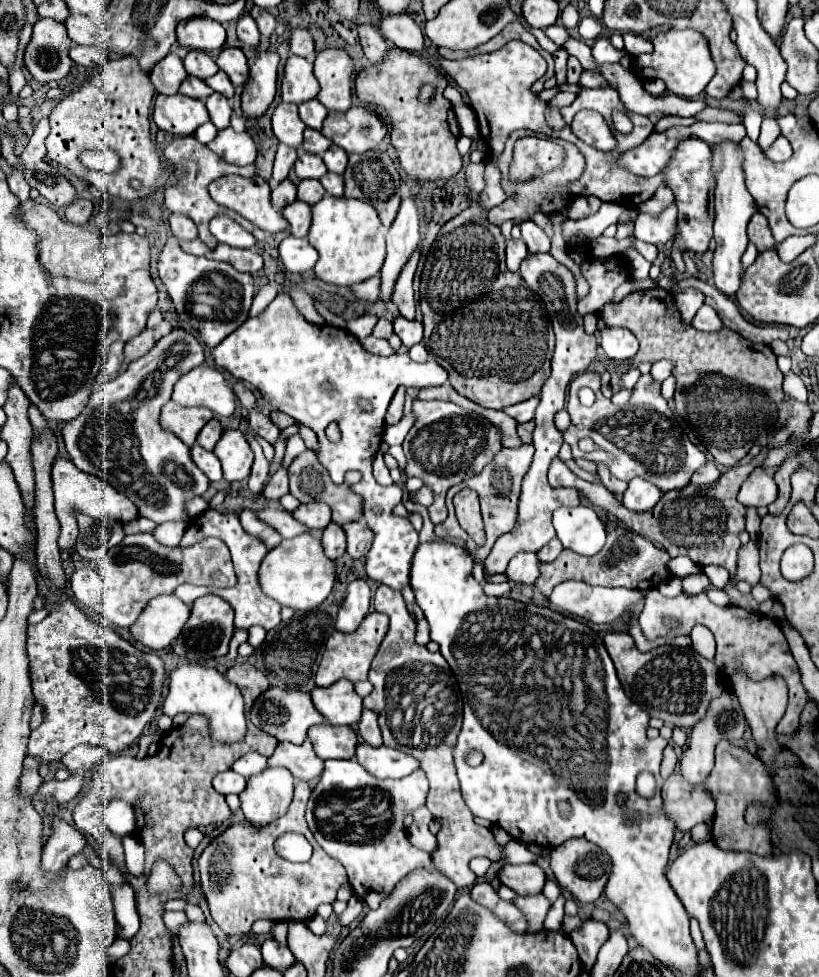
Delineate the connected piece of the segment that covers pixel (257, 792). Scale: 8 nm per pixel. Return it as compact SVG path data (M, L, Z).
M266 767L264 773L246 781L246 789L240 793L244 817L262 827L278 817L282 817L292 801L294 777L288 769Z

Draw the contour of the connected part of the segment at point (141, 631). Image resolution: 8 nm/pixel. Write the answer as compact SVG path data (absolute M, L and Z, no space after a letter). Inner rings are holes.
M174 593L154 597L138 621L130 627L132 637L148 649L164 649L174 643L174 639L184 629L190 617L190 607L184 605Z

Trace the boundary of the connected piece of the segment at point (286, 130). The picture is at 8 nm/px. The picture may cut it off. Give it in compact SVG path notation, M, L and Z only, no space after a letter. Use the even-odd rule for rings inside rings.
M278 103L272 115L272 131L280 143L290 145L294 149L302 147L302 131L306 125L298 115L298 107L292 103Z

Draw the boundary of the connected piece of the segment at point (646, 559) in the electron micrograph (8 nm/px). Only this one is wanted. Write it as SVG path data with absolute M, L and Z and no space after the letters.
M616 521L606 523L606 545L604 549L594 555L594 557L582 557L574 551L564 549L560 557L552 563L542 563L542 575L534 583L544 597L550 597L552 589L558 583L564 581L584 581L588 585L600 585L600 587L626 587L626 589L638 589L638 591L648 591L648 589L658 589L660 583L668 581L672 575L668 571L668 561L670 555L652 545L648 539L640 537L638 533L632 533L628 529L622 529Z

